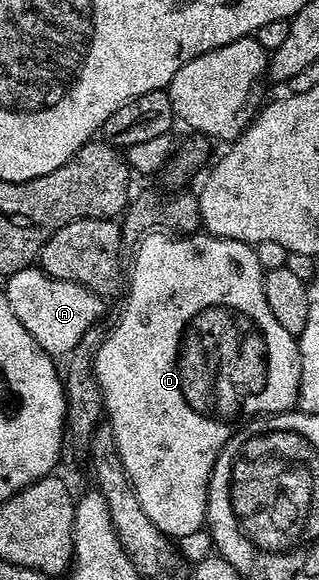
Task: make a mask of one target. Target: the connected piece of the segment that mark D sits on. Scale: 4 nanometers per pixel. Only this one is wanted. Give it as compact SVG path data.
M149 233L140 240L136 248L137 256L133 259L133 276L129 279L129 296L125 299L125 308L122 309L113 331L111 327L106 334L95 357L95 373L105 398L104 414L108 423L113 426L117 452L133 491L137 494L139 505L164 535L179 541L206 526L209 475L223 445L228 443L239 424L254 417L277 415L281 411L292 411L297 407L297 394L301 384L301 349L295 336L287 333L287 329L283 329L283 325L275 321L275 313L271 313L271 305L267 305L267 297L263 293L265 276L257 259L257 252L250 244L234 239L218 239L208 233L189 233L181 237L185 239L173 238L177 237L170 237L165 233Z

